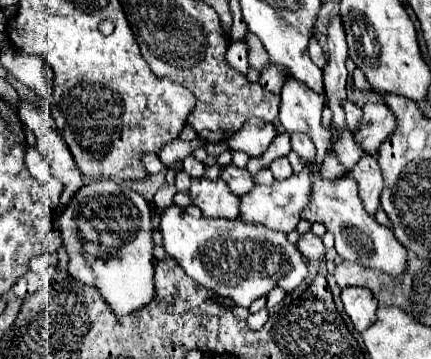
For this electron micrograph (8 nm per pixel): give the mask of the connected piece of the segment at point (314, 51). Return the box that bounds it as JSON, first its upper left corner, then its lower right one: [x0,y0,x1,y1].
[309,40,327,70]

